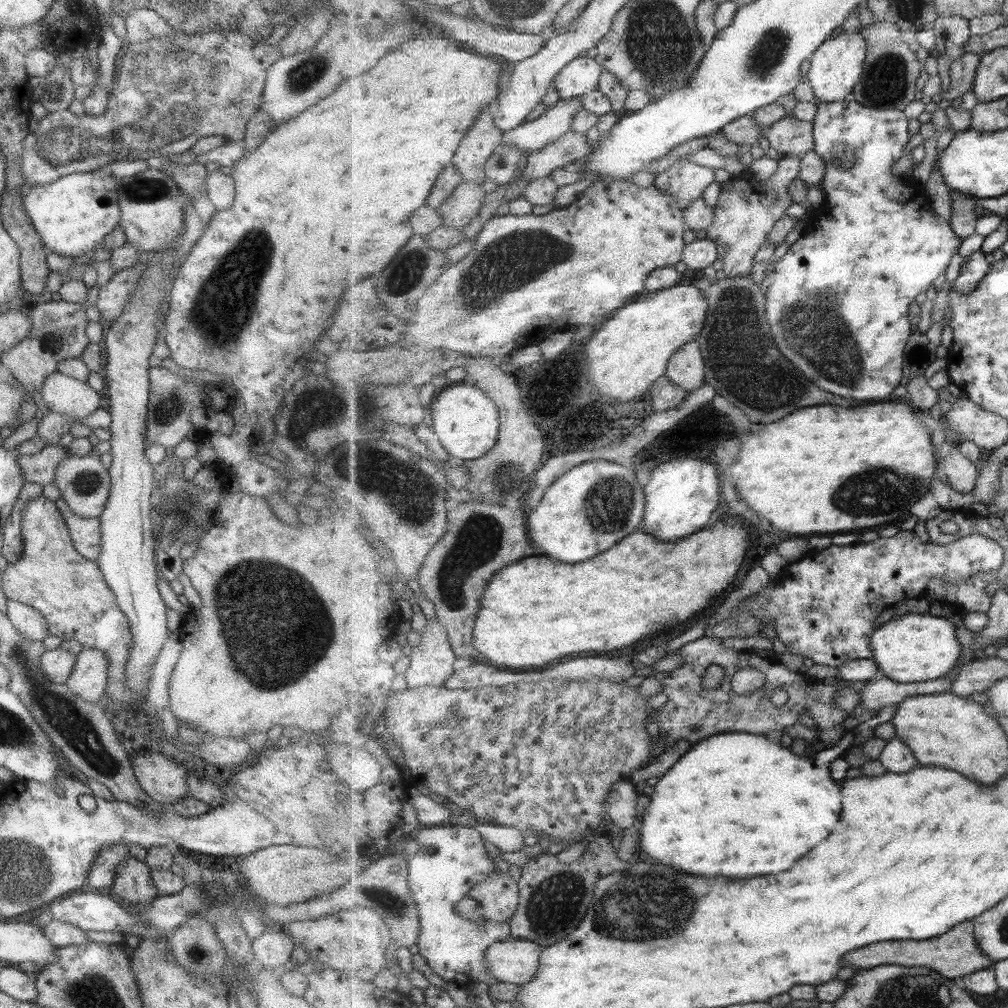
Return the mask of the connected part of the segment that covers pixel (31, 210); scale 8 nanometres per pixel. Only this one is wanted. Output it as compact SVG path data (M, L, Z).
M104 168L67 174L54 182L27 190L23 208L49 250L76 259L93 252L119 226L122 213L118 205L118 186L118 178Z

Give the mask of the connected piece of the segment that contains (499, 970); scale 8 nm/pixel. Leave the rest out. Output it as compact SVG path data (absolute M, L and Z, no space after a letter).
M510 938L491 946L486 971L502 982L530 984L538 975L544 947L540 943Z

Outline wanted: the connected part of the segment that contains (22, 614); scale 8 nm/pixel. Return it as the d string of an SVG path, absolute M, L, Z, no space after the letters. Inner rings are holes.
M7 599L6 616L12 625L30 641L44 641L48 634L48 625L44 615L28 605Z

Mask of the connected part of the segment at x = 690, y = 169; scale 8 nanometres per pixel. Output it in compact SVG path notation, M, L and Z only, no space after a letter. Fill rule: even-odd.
M682 161L666 173L657 176L655 185L662 191L674 195L686 210L694 201L702 198L704 192L716 182L716 169L694 161Z

